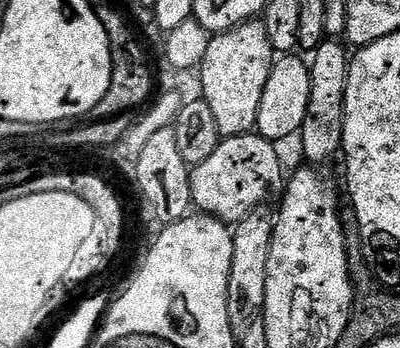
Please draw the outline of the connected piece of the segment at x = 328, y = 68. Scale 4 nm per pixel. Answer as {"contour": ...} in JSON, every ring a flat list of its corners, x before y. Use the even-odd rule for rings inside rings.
{"contour":[[327,38,315,52,315,61,310,61,311,98,309,110,301,129,303,136,303,152,312,160,310,163,323,164,326,160,338,157,343,151,343,131,345,130,345,90,347,89,347,70,349,67,349,52,335,38]]}

